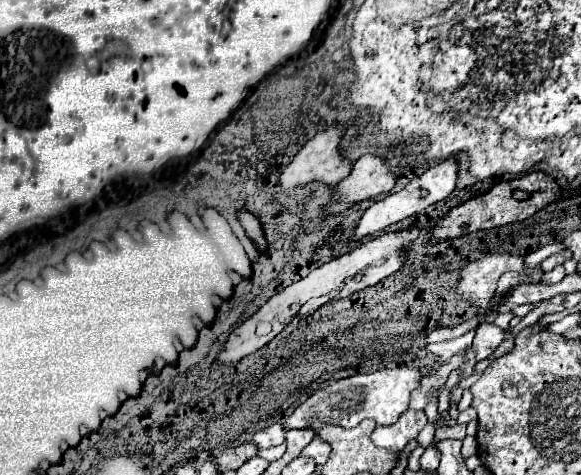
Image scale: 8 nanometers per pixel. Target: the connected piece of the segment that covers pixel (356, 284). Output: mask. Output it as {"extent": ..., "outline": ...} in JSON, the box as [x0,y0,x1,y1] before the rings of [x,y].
{"extent":[219,226,419,364],"outline":[[[411,226],[407,230],[401,230],[401,232],[387,232],[387,234],[381,234],[373,240],[367,240],[363,242],[361,246],[353,248],[351,252],[339,256],[339,258],[333,258],[331,262],[315,268],[307,278],[287,286],[283,292],[275,294],[273,298],[269,298],[261,310],[257,314],[253,314],[249,320],[245,320],[241,326],[237,326],[231,334],[229,334],[229,340],[225,344],[225,350],[219,352],[219,364],[235,364],[239,362],[243,356],[247,354],[253,354],[257,352],[259,348],[263,348],[265,344],[269,344],[297,314],[299,314],[299,308],[311,300],[311,298],[319,298],[323,294],[329,294],[337,288],[343,286],[343,290],[339,292],[337,298],[345,298],[353,292],[359,292],[359,290],[365,290],[369,286],[375,286],[379,284],[381,280],[385,280],[387,276],[395,274],[405,262],[407,262],[407,250],[413,240],[419,238],[419,228],[417,226]]]}

